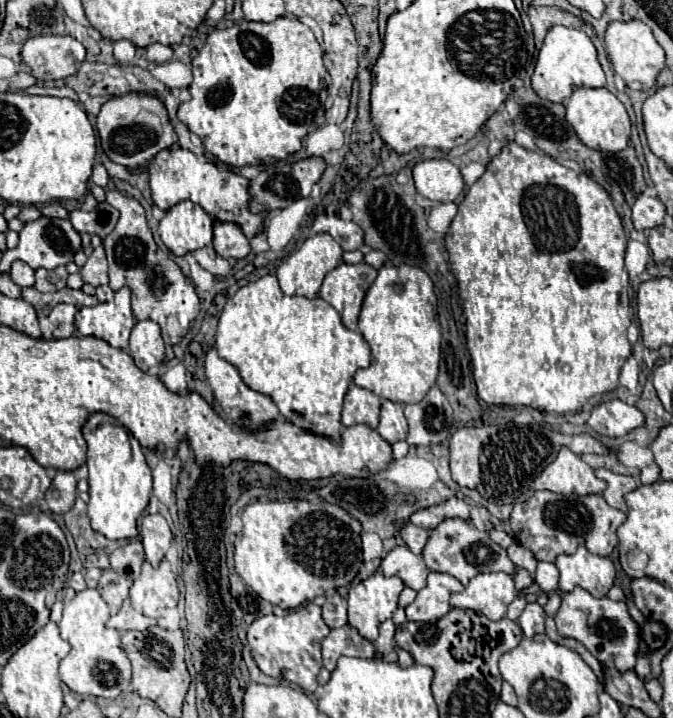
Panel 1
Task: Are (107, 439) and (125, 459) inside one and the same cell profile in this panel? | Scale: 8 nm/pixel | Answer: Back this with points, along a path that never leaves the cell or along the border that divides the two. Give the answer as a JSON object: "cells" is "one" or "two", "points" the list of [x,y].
{"cells":"one","points":[[118,446]]}

